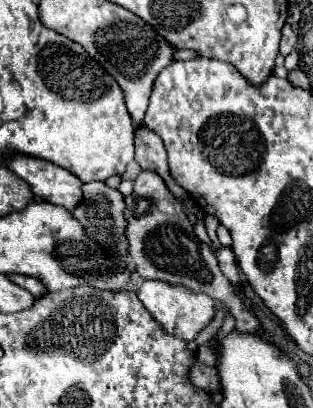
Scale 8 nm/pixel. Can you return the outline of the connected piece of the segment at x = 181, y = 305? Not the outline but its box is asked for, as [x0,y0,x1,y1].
[138,281,216,341]

